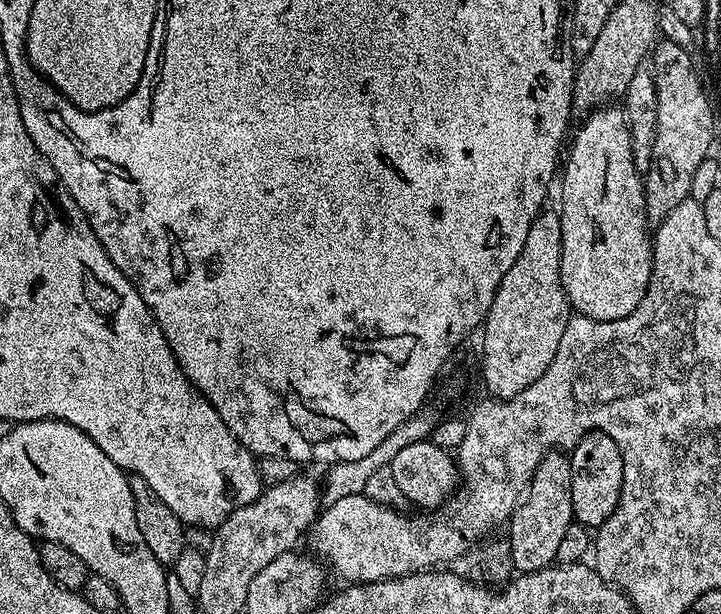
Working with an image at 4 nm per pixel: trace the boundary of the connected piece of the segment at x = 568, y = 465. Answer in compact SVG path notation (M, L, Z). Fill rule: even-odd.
M555 450L545 452L538 466L532 472L532 481L528 483L528 491L517 503L515 512L507 521L506 539L510 542L510 550L514 558L516 572L537 572L543 568L551 568L556 564L558 545L566 530L574 522L572 514L572 462Z

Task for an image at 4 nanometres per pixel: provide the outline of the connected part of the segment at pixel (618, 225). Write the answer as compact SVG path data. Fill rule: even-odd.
M599 107L585 120L572 140L572 149L567 149L559 177L560 277L573 313L617 320L626 318L642 302L652 273L652 240L649 229L644 229L644 180L632 154L623 107Z

